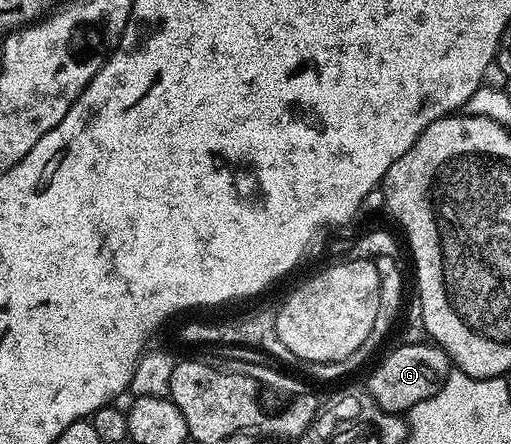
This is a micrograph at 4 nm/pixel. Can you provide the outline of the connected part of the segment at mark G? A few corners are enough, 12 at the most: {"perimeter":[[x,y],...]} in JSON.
{"perimeter":[[428,341],[396,345],[366,391],[407,413],[442,389],[450,360]]}

